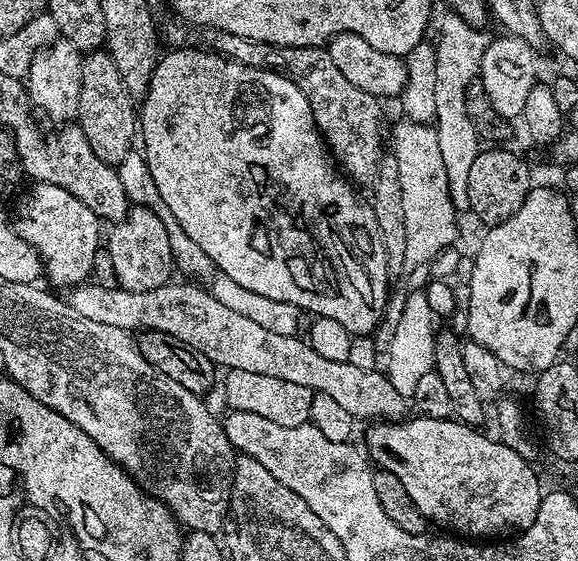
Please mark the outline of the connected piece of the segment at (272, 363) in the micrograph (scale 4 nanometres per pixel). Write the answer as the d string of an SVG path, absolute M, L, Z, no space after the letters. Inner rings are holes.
M87 283L85 285L75 285L73 289L69 290L65 294L64 300L66 300L72 307L72 311L78 312L80 315L86 316L87 319L93 319L96 323L104 323L107 327L120 327L127 331L141 331L143 329L155 329L156 331L164 331L164 335L172 335L172 339L180 339L180 343L188 343L188 347L192 347L196 351L200 351L200 355L208 355L208 359L212 359L212 363L215 367L221 367L223 370L239 369L240 371L252 371L253 374L257 375L268 375L275 379L287 380L290 383L298 383L303 387L310 388L314 393L323 393L328 395L335 403L340 403L340 407L344 407L344 411L348 411L348 415L352 415L355 422L362 423L397 423L407 416L406 405L408 409L408 401L403 393L396 391L393 380L389 376L386 377L380 373L377 368L372 370L364 370L361 367L354 367L349 361L337 362L335 360L324 359L319 352L314 351L313 347L310 346L310 342L303 339L301 336L295 335L289 337L288 335L276 335L275 332L268 331L267 328L260 327L255 320L248 319L247 315L240 315L239 312L232 311L229 307L224 307L223 303L213 297L209 288L201 287L198 283L186 283L190 285L177 285L177 283L171 283L169 285L161 285L156 287L152 291L128 291L124 288L112 287L100 287L93 283Z

